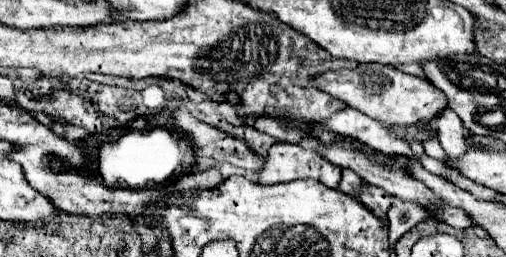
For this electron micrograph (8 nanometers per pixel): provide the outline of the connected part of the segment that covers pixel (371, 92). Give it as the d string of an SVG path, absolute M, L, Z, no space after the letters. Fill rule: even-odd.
M361 64L357 70L331 70L315 80L315 86L333 98L343 100L351 108L379 120L385 126L413 126L415 122L431 122L447 108L447 96L427 80L403 74L393 66Z

